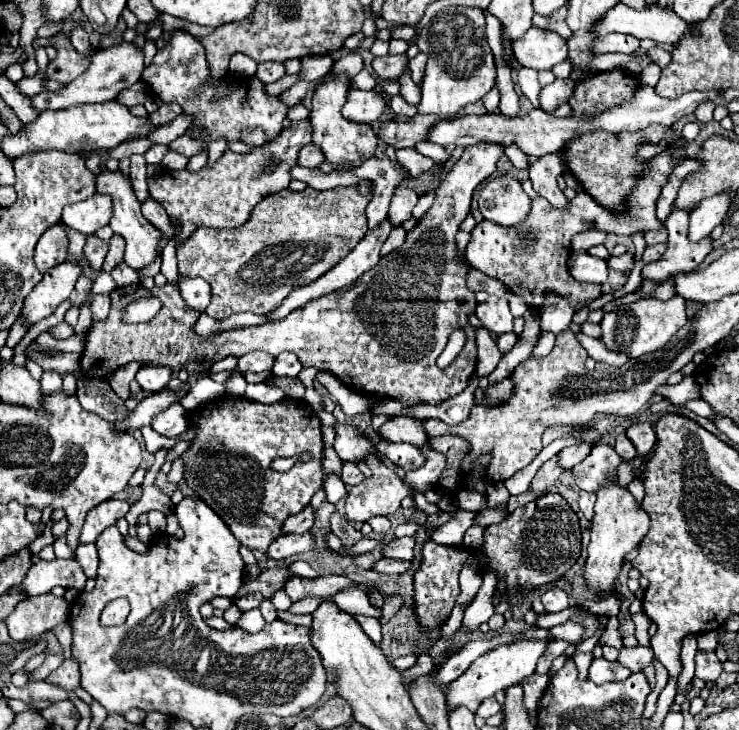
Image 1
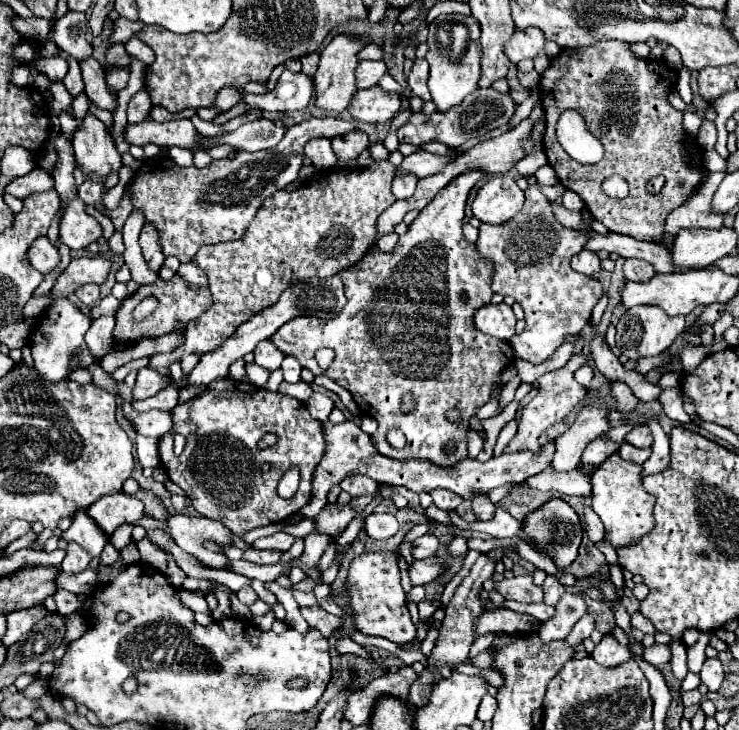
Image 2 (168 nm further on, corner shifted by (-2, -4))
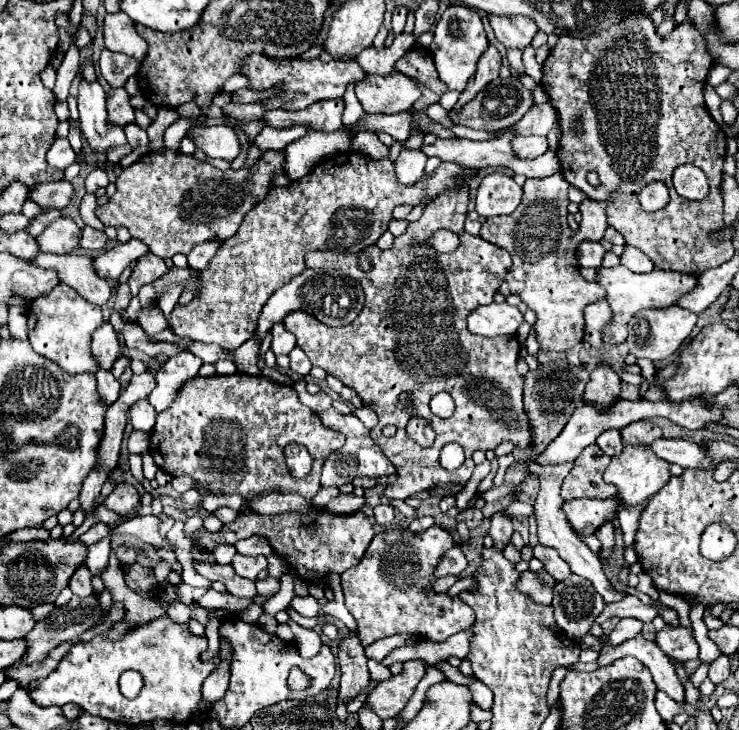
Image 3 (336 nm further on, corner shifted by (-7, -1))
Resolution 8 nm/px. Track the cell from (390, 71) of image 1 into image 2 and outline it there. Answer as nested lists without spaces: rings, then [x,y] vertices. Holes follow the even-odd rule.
[[[361,60],[357,64],[357,72],[355,72],[357,88],[371,88],[371,86],[375,86],[385,72],[387,72],[387,66],[385,66],[383,60],[377,60],[377,62],[375,60]]]

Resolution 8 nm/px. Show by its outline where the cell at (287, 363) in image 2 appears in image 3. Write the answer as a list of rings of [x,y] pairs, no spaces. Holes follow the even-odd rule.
[[[294,347],[294,351],[288,355],[290,357],[290,367],[292,371],[296,371],[298,375],[308,375],[312,369],[312,363],[306,359],[306,353],[300,347]]]

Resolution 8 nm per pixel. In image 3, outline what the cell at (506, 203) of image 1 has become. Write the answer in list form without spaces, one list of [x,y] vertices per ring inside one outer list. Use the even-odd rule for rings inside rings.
[[[490,173],[476,191],[476,211],[482,217],[508,215],[522,199],[522,187],[504,173]]]

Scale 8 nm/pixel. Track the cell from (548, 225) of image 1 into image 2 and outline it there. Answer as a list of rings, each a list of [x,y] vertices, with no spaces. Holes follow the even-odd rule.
[[[529,186],[525,190],[525,206],[513,220],[501,226],[491,226],[491,224],[479,226],[479,240],[475,246],[479,254],[493,266],[493,292],[503,296],[513,296],[515,302],[519,302],[525,310],[527,326],[521,334],[517,334],[511,340],[511,348],[515,350],[515,360],[527,360],[531,364],[545,362],[565,342],[563,340],[565,334],[571,336],[579,334],[583,326],[591,320],[591,310],[603,296],[603,286],[599,280],[593,280],[591,276],[579,274],[571,268],[571,258],[583,250],[585,240],[587,238],[583,232],[565,228],[555,220],[549,200],[541,194],[537,186]]]

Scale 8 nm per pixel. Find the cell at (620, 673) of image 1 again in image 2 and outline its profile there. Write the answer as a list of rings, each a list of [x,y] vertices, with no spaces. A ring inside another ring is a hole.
[[[609,634],[609,636],[603,636],[601,644],[595,646],[595,650],[593,650],[591,656],[593,656],[593,660],[595,660],[599,666],[611,668],[611,666],[619,666],[619,664],[627,662],[627,660],[631,658],[631,652],[629,652],[625,646],[621,646],[621,644],[613,638],[613,634]]]

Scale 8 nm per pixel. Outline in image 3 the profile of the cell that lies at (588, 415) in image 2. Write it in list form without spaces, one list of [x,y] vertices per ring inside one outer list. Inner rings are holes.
[[[602,363],[590,373],[590,381],[584,391],[586,403],[596,403],[596,407],[610,407],[620,393],[620,377],[608,365]]]

